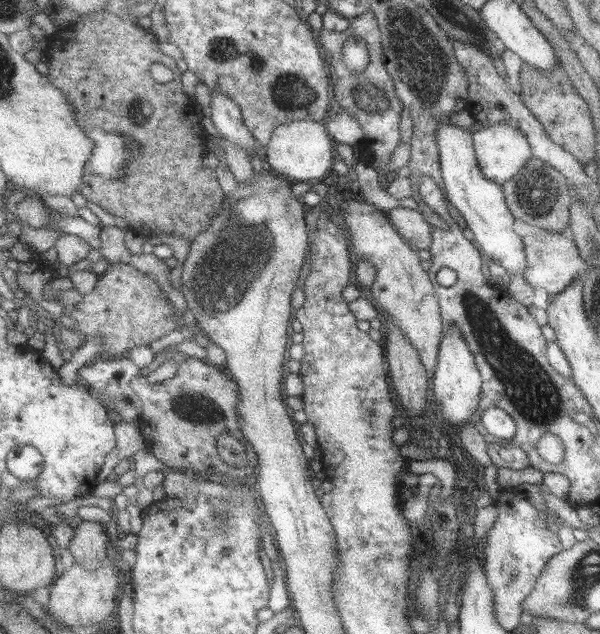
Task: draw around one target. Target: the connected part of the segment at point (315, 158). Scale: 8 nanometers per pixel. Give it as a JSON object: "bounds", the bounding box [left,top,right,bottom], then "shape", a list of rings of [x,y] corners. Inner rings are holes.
{"bounds":[263,120,337,182],"shape":[[[299,120],[279,126],[272,136],[263,156],[268,164],[282,176],[292,181],[317,182],[319,178],[327,178],[333,162],[337,157],[337,141],[329,135],[325,122]]]}

